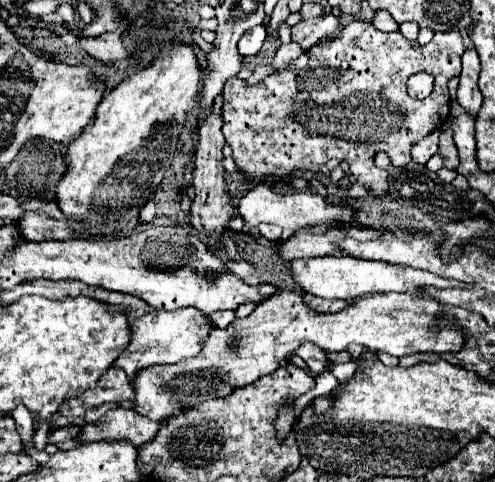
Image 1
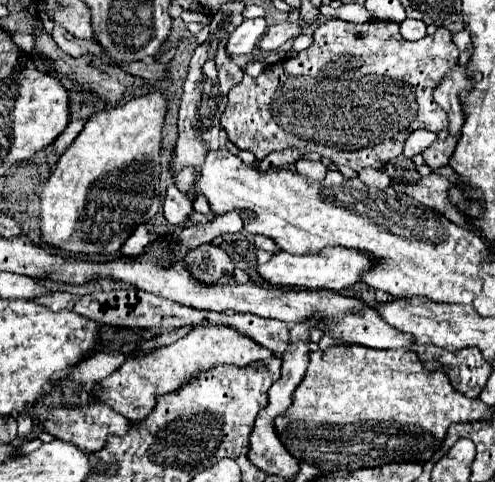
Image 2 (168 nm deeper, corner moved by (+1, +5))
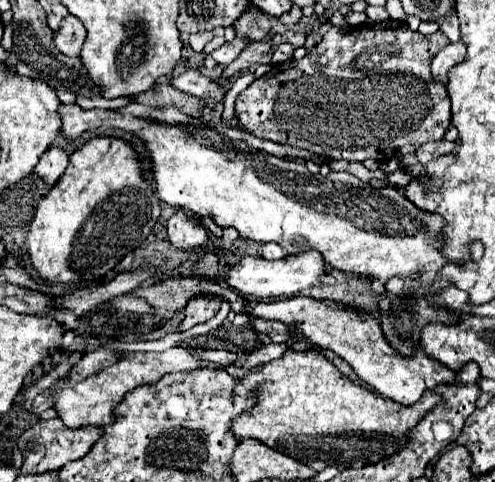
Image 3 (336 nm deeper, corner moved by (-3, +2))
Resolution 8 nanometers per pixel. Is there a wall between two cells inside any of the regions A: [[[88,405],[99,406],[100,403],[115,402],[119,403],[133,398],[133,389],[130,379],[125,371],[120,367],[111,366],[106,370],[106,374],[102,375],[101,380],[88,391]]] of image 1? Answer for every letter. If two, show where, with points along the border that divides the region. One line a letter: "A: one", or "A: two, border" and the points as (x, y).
A: one

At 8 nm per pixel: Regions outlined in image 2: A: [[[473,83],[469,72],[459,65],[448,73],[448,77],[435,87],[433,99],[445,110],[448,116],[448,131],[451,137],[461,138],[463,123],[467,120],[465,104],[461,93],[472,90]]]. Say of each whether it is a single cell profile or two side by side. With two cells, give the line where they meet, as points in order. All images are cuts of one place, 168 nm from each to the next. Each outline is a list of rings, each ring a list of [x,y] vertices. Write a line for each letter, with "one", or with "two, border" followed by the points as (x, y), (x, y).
A: one

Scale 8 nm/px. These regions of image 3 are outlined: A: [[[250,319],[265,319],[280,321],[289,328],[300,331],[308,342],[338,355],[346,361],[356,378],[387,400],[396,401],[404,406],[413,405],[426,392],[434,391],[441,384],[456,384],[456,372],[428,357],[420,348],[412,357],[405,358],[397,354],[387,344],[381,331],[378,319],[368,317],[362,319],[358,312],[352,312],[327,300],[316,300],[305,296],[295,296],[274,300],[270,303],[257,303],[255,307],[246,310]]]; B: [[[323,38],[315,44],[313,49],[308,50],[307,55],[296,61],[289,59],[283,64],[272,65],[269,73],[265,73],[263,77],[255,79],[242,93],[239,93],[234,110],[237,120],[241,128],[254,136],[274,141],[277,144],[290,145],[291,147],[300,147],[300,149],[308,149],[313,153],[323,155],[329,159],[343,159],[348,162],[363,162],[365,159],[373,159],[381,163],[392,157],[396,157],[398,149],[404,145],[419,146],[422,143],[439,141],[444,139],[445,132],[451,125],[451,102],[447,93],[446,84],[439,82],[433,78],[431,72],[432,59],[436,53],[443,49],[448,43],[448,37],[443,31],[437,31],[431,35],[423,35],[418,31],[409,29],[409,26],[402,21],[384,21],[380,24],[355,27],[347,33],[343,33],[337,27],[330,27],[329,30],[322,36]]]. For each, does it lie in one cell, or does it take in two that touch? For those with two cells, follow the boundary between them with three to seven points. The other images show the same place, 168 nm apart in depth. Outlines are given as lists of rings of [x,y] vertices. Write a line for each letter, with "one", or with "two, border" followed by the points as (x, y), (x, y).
A: one
B: one

